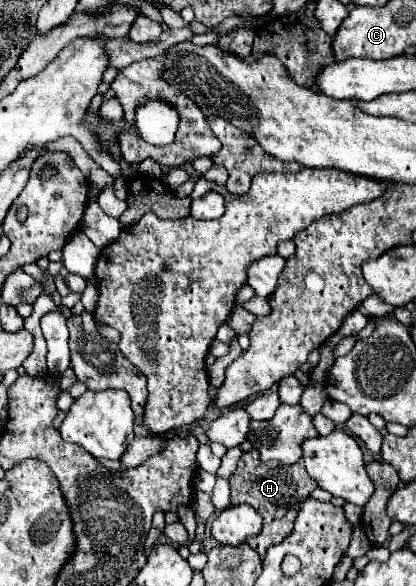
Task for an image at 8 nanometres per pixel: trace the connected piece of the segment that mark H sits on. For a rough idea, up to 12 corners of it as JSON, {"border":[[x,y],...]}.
{"border":[[256,448],[230,476],[232,502],[264,520],[246,540],[260,556],[292,532],[318,486],[302,460],[262,462]]}

